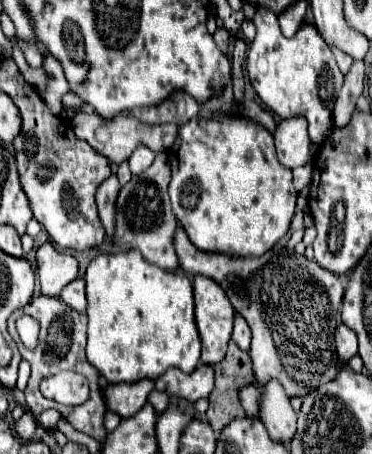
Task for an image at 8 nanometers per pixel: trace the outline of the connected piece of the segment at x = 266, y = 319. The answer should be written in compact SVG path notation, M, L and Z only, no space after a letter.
M181 225L175 229L173 247L179 267L187 275L205 275L217 281L229 295L235 311L247 319L253 331L249 355L259 385L277 379L289 397L303 397L337 375L341 361L335 349L335 329L343 283L333 271L287 247L271 249L255 259L201 251L189 241Z

